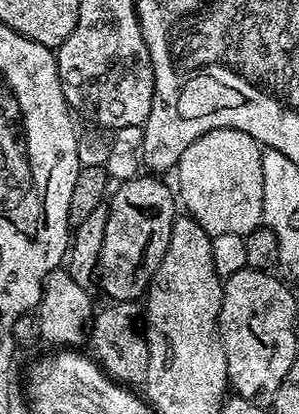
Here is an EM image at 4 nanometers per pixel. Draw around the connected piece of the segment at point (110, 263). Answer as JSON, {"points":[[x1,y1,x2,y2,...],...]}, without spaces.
{"points":[[137,175,117,186,108,197,104,247,100,247,97,276,102,276,102,289,111,302,137,302,150,287,164,251,172,239,172,223,176,216,176,193,158,175]]}

